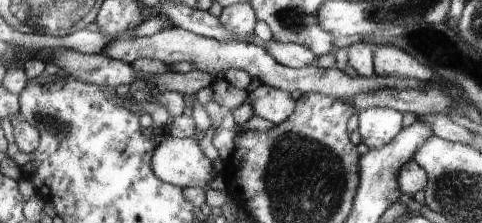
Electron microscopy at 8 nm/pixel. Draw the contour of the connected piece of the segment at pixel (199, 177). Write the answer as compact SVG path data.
M170 133L153 154L154 172L164 182L187 188L207 188L218 173L203 152L203 147L192 138L175 138Z

